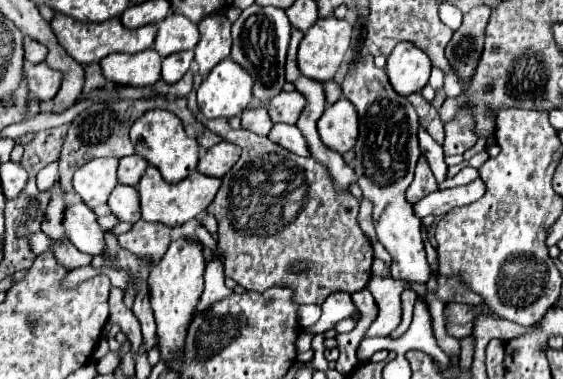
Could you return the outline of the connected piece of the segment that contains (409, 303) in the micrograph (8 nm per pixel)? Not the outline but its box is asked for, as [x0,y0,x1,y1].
[390,289,417,339]

